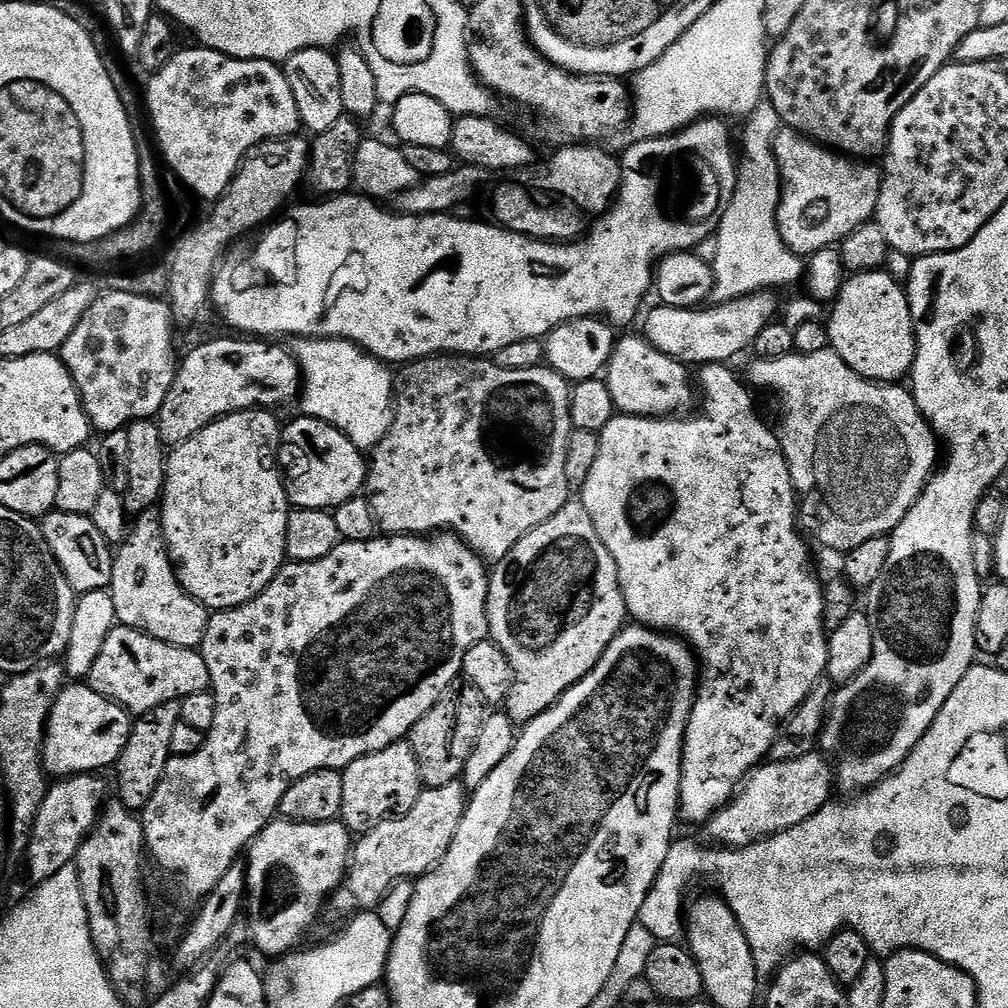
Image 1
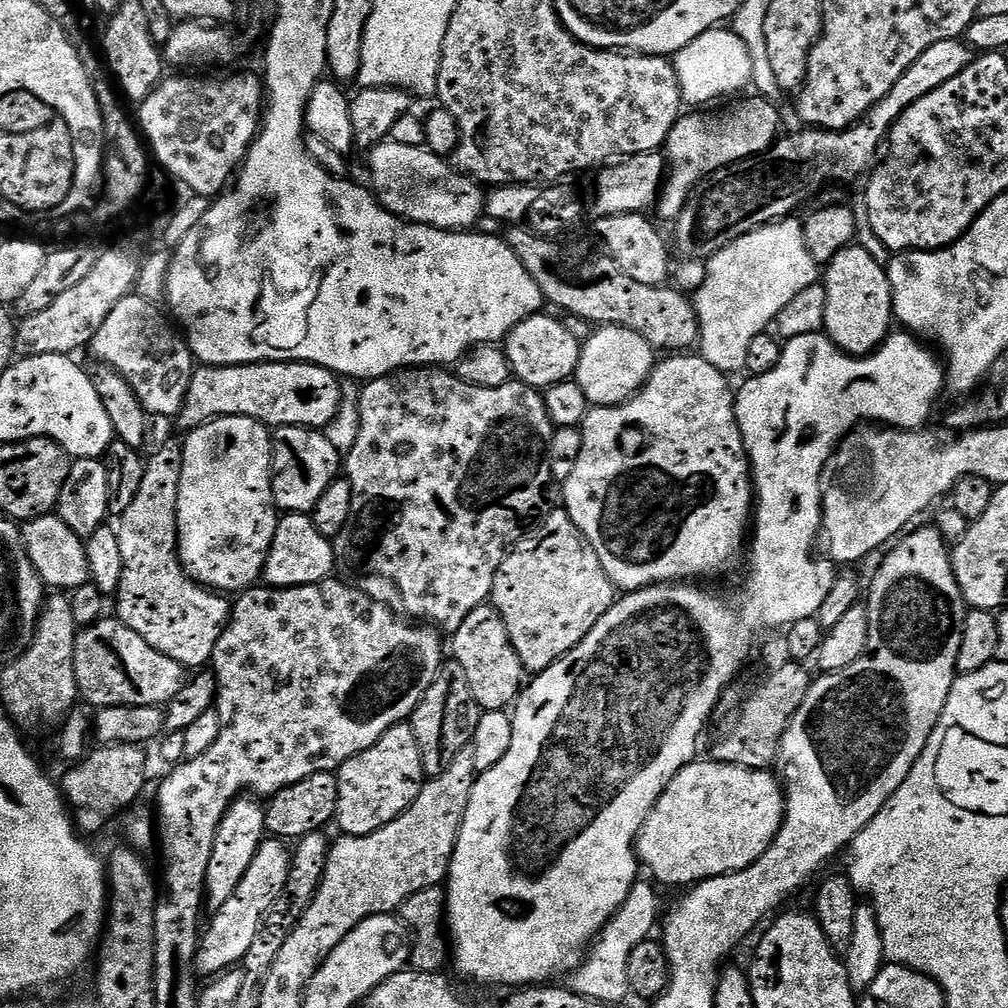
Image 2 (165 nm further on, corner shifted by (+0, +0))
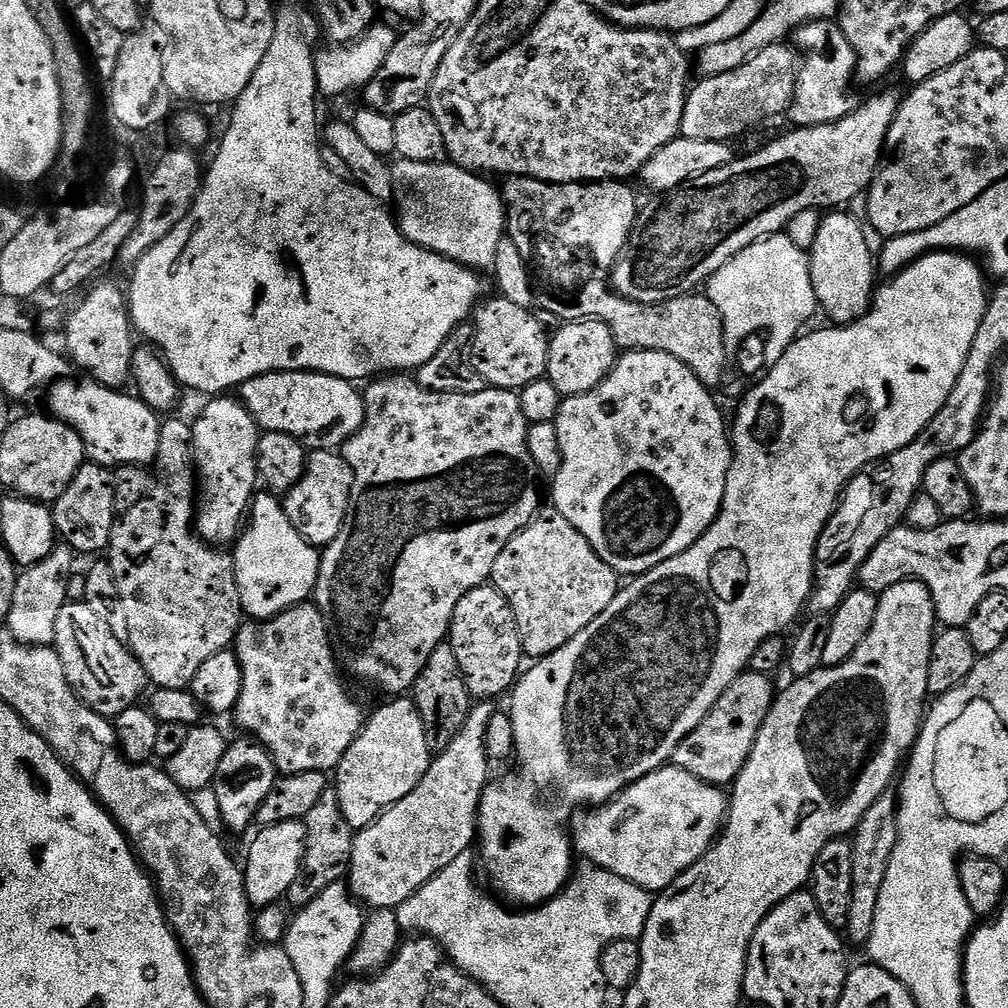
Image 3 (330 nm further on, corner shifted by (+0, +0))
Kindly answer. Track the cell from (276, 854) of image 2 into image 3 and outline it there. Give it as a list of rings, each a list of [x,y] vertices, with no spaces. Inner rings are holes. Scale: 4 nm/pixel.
[[[291,820],[260,828],[257,833],[248,848],[248,861],[243,861],[242,867],[248,901],[253,909],[259,910],[281,903],[287,897],[290,886],[294,886],[294,878],[298,878],[304,861],[306,826],[303,820]]]

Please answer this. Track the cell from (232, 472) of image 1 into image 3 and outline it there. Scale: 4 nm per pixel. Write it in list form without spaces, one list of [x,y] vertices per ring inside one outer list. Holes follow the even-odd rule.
[[[239,399],[209,400],[212,401],[201,410],[200,417],[192,424],[192,451],[194,467],[198,473],[198,503],[194,508],[194,527],[205,544],[228,546],[245,527],[252,498],[258,491],[256,451],[262,432]]]

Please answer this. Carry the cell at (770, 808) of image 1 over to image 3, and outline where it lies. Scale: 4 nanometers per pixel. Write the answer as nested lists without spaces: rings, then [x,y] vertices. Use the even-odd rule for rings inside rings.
[[[665,766],[629,784],[607,804],[577,815],[571,825],[570,835],[575,851],[579,855],[581,852],[587,863],[610,870],[610,874],[618,874],[618,878],[626,878],[626,882],[635,882],[647,892],[659,894],[707,854],[712,841],[724,827],[728,801],[723,787],[702,782],[681,768]]]

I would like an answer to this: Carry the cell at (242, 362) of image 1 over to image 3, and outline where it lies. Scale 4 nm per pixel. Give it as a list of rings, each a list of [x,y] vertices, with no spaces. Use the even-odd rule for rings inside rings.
[[[267,372],[258,378],[250,378],[238,389],[238,399],[248,413],[256,420],[256,427],[264,432],[281,432],[293,436],[308,450],[340,450],[346,441],[364,424],[364,398],[361,389],[353,381],[343,380],[337,376],[327,376],[324,372]]]

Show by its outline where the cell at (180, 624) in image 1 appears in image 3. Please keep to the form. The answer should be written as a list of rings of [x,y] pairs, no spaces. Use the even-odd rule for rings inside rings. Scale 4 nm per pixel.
[[[165,419],[161,423],[154,476],[148,496],[113,524],[106,560],[112,565],[120,601],[126,610],[126,643],[140,660],[149,681],[156,688],[188,688],[202,662],[225,651],[240,630],[242,609],[236,585],[236,565],[233,557],[224,553],[227,551],[205,544],[194,527],[198,473],[194,467],[192,424],[189,421]]]

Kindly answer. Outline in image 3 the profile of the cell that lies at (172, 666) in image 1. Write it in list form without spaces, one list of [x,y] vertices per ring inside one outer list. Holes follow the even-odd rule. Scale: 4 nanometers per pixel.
[[[70,602],[62,606],[58,614],[58,626],[56,627],[56,653],[62,658],[62,666],[66,670],[66,678],[77,696],[88,707],[94,709],[100,716],[115,718],[124,713],[128,708],[137,703],[136,700],[144,692],[144,687],[149,687],[150,681],[146,670],[140,665],[140,660],[132,653],[132,649],[121,637],[115,636],[110,626],[99,616],[90,610],[90,606],[83,602]]]

